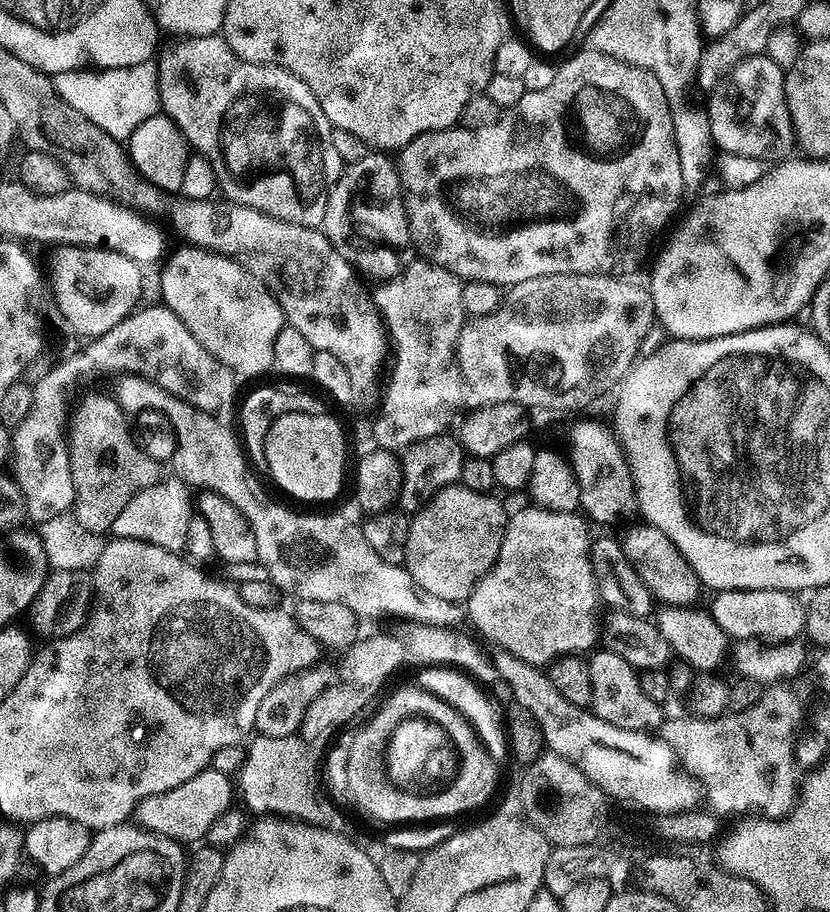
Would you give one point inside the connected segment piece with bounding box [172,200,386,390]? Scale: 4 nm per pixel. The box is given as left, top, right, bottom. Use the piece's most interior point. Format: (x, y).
(319, 292)

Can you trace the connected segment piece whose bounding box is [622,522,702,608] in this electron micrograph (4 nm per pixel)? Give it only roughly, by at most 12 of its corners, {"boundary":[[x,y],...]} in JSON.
{"boundary":[[650,523],[629,527],[624,553],[665,608],[702,593],[694,566]]}

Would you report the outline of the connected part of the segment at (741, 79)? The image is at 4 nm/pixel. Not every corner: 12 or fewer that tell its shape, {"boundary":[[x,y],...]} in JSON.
{"boundary":[[751,56],[707,97],[721,153],[793,139],[785,69]]}

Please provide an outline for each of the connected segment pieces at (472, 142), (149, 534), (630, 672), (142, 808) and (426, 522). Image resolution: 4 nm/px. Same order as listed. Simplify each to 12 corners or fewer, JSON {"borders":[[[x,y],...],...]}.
{"borders":[[[583,50],[398,152],[461,281],[612,274],[686,192],[670,98]],[[166,476],[114,520],[115,539],[183,551],[191,489]],[[607,650],[587,657],[590,711],[622,730],[652,732],[665,709],[640,672]],[[207,767],[142,798],[134,820],[192,846],[233,807],[233,777]],[[461,483],[409,519],[418,589],[467,601],[509,513]]]}

